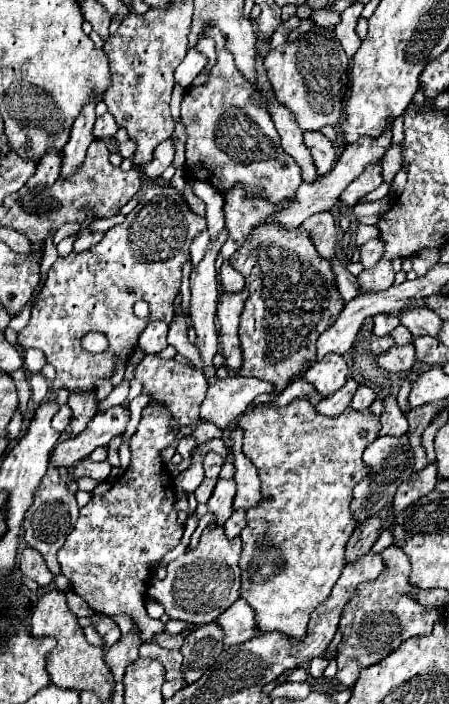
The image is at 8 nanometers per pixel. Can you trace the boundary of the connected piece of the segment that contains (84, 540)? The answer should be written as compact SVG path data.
M149 402L143 408L135 434L129 438L129 468L109 492L91 496L57 554L61 572L71 582L73 592L99 614L127 614L137 624L143 644L153 642L153 638L163 632L163 622L149 618L145 612L151 564L173 550L181 542L185 530L177 520L173 478L161 460L161 450L165 450L177 434L179 426L173 426L173 416L167 406Z

